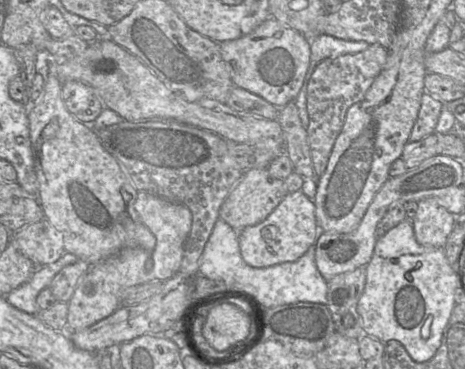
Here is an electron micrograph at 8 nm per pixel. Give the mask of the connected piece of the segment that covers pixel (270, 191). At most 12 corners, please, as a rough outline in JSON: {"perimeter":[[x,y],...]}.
{"perimeter":[[267,168],[243,173],[219,210],[239,231],[264,221],[287,194]]}

